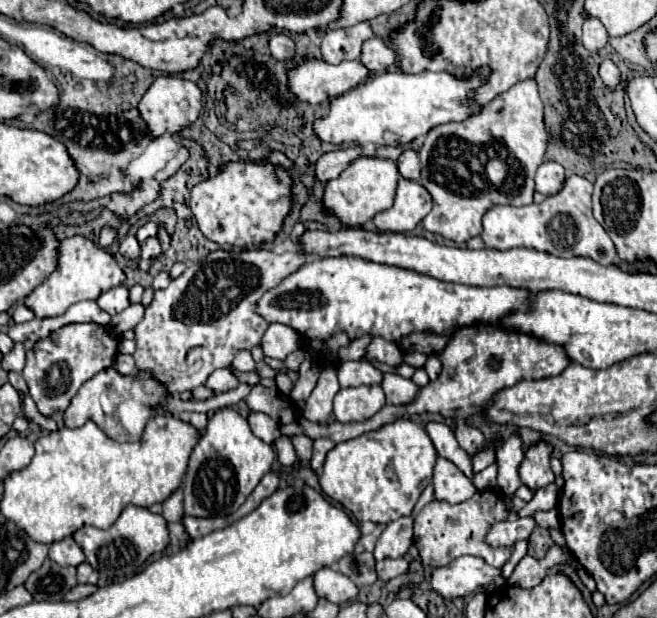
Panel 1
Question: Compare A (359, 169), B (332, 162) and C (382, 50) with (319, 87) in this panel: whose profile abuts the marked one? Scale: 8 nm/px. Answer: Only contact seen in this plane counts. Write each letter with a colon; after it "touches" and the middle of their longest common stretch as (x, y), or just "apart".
A: apart
B: apart
C: touches (365, 66)

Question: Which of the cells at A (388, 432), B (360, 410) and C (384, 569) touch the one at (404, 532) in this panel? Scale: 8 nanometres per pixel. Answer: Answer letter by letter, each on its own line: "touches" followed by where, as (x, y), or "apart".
A: touches (398, 518)
B: apart
C: touches (390, 557)

